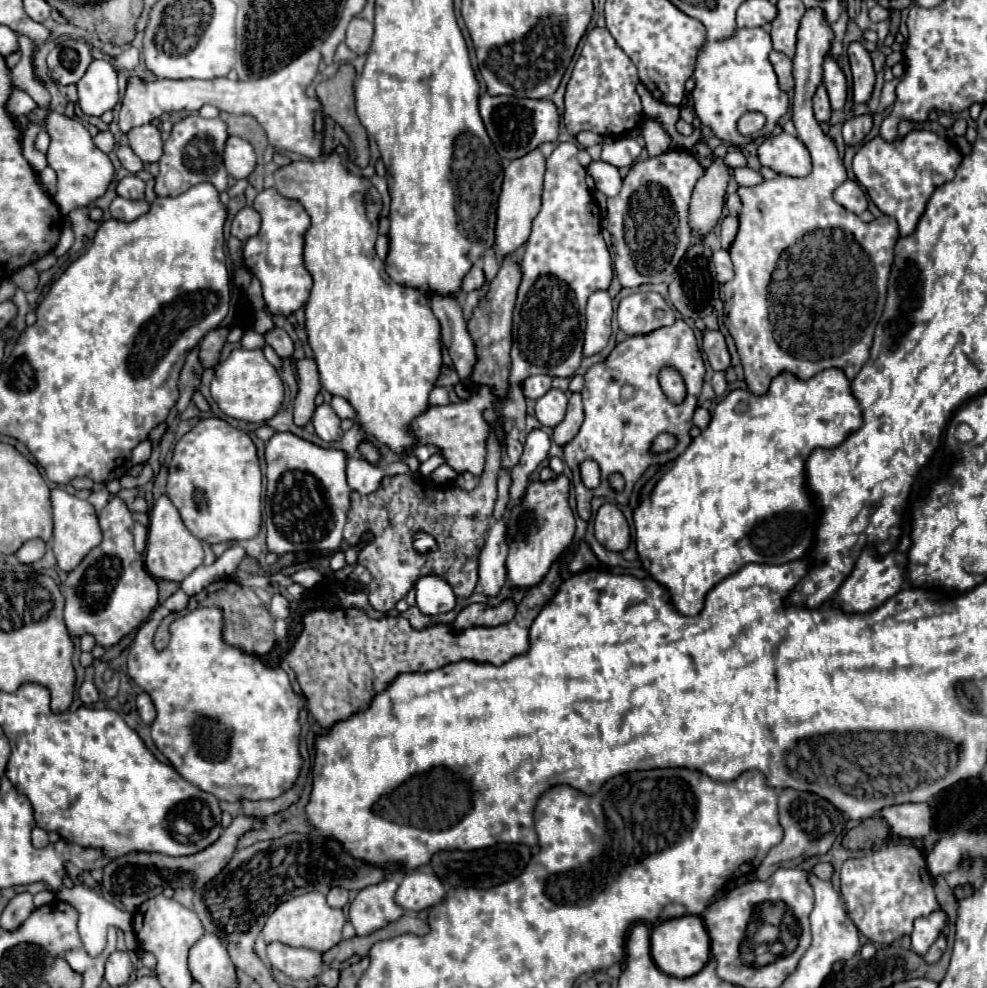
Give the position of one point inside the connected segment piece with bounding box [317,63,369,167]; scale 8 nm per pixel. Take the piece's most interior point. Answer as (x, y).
(336, 97)

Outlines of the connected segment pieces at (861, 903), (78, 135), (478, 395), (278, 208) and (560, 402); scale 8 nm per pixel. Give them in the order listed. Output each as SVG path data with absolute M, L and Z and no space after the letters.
M889 841L875 853L869 853L861 859L845 861L841 867L841 895L845 899L847 913L849 913L851 921L855 923L855 927L869 941L885 943L885 945L899 941L903 935L911 935L915 919L927 916L939 909L933 885L931 885L931 875L927 871L925 855L911 841Z
M49 111L47 131L51 135L47 161L49 161L49 167L53 167L57 173L57 195L53 197L53 201L57 203L59 211L63 215L67 215L69 211L79 209L79 207L87 207L95 199L103 197L107 193L111 179L113 179L113 163L103 151L99 151L95 147L91 135L83 127L83 123L77 119L65 117L63 113Z
M475 387L473 395L465 401L453 403L453 405L437 405L427 407L421 415L417 415L411 421L411 435L417 439L417 445L435 445L439 447L439 453L443 455L445 463L455 469L457 473L469 471L471 475L483 473L485 463L485 441L491 425L483 419L483 409L503 405L505 401L499 401L493 397L489 387Z
M263 189L253 207L261 215L261 229L255 237L251 237L243 247L245 265L259 279L263 289L263 299L267 309L273 315L291 315L299 307L305 305L313 279L303 265L303 235L309 227L309 215L303 205L295 199L283 197L277 189Z
M549 389L535 405L535 417L543 427L557 427L565 419L567 395L559 389Z

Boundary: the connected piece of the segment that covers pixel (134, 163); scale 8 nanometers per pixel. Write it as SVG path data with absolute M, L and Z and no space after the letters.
M117 147L117 157L119 157L119 161L121 161L121 165L127 169L127 171L131 171L131 173L139 173L141 169L143 169L143 161L133 153L133 149L131 147Z

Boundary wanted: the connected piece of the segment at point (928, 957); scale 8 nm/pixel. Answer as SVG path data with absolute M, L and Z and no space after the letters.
M941 935L941 937L929 947L929 951L923 955L923 961L925 961L927 965L933 965L933 963L937 963L937 961L941 959L943 951L945 951L945 937Z

